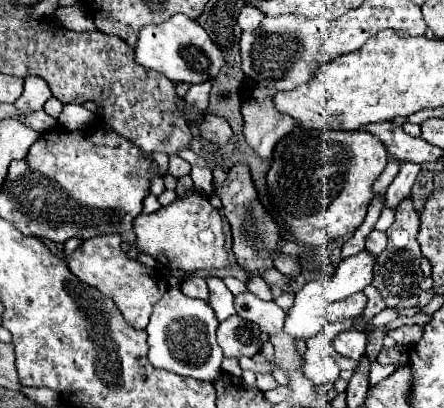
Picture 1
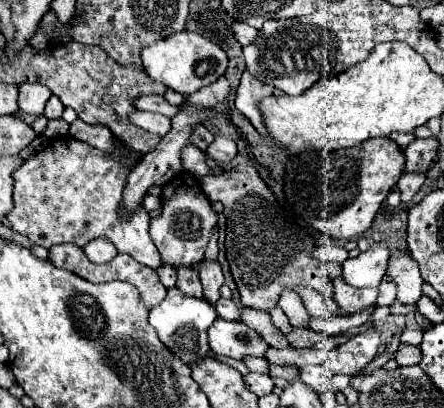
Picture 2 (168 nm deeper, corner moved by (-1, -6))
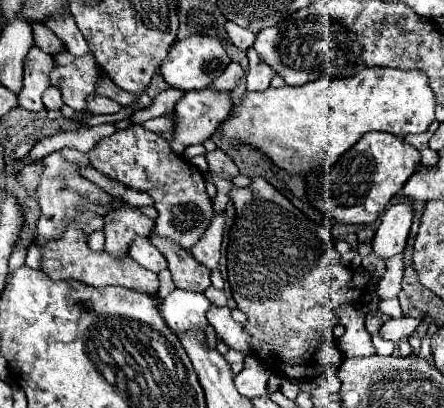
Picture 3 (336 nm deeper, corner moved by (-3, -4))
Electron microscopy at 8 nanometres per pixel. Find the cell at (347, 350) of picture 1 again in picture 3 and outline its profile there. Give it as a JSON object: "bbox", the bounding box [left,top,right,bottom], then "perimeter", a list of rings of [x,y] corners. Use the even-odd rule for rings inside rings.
{"bbox":[381,317,419,343],"perimeter":[[[401,317],[401,319],[389,319],[381,327],[381,337],[389,339],[393,343],[399,343],[401,339],[407,339],[413,335],[415,327],[419,325],[419,319],[411,317]]]}

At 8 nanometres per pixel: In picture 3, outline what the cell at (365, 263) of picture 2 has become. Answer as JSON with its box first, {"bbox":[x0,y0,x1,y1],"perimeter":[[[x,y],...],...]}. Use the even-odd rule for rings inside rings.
{"bbox":[373,201,413,259],"perimeter":[[[397,201],[383,213],[381,225],[373,239],[373,251],[377,253],[377,257],[389,259],[403,251],[413,223],[413,213],[413,201]]]}

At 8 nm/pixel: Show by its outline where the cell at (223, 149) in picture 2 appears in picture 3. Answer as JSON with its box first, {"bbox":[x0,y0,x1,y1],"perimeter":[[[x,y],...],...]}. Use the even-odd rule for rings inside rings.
{"bbox":[207,149,239,181],"perimeter":[[[215,149],[213,153],[207,153],[207,163],[209,163],[209,171],[217,177],[223,177],[227,181],[231,181],[233,177],[239,175],[237,165],[233,163],[233,159],[223,151],[223,149]]]}

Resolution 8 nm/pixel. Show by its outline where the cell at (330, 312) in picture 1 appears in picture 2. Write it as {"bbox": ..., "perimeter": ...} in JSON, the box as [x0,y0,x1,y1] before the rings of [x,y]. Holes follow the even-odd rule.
{"bbox":[335,277,377,315],"perimeter":[[[343,277],[335,279],[335,301],[343,315],[355,315],[375,305],[377,289],[355,289],[343,283]]]}

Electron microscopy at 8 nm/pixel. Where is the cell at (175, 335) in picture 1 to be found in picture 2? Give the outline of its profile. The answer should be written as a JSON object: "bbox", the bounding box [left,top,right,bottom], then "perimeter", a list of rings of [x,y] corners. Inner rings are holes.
{"bbox":[149,287,217,367],"perimeter":[[[177,287],[169,289],[167,297],[149,311],[149,325],[157,331],[161,343],[189,367],[207,359],[209,353],[207,329],[215,319],[217,319],[215,307],[211,307],[205,299],[191,299],[183,295]]]}

